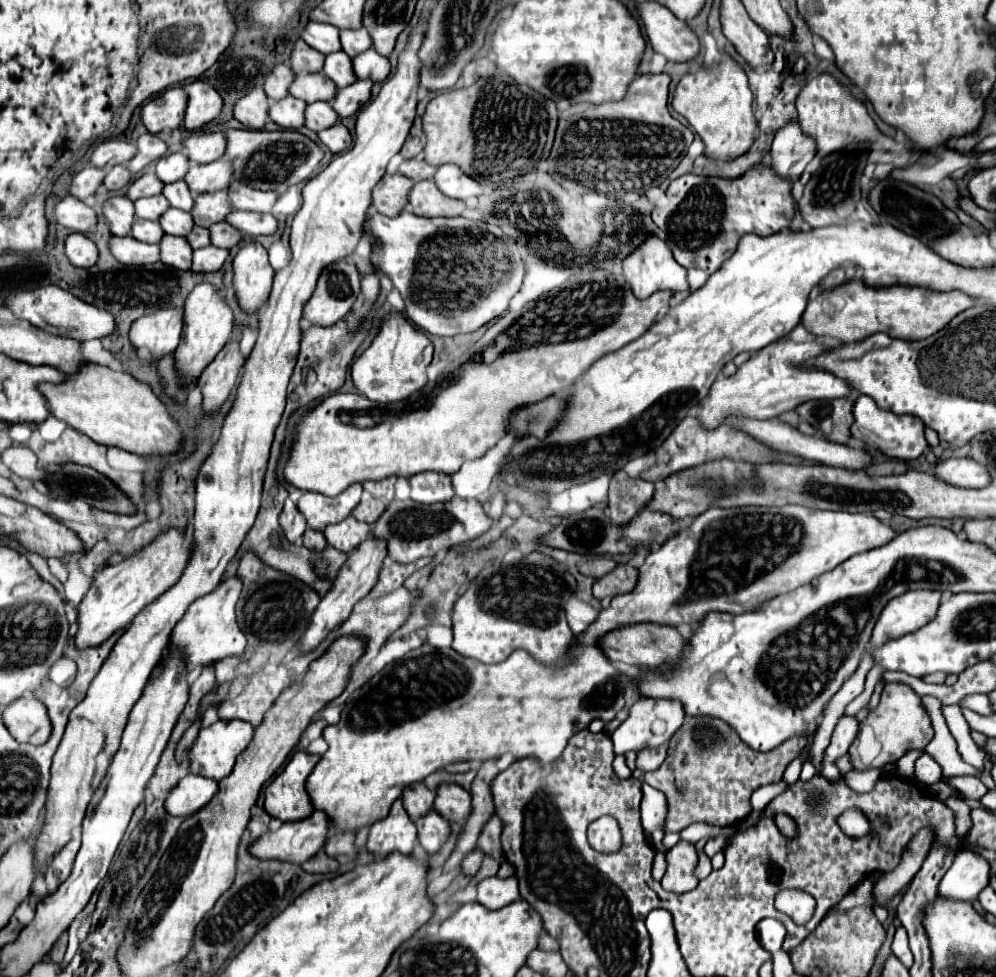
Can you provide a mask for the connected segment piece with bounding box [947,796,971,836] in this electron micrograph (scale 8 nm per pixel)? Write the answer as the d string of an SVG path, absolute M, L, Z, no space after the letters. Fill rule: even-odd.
M953 796L953 798L947 798L947 806L955 812L955 824L957 824L957 832L963 836L967 830L969 830L969 806L965 800L961 800L959 796Z

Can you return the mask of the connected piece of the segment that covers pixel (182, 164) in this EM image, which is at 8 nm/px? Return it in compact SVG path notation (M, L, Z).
M175 152L175 154L169 154L169 156L163 156L155 162L155 174L161 182L169 184L169 182L177 182L181 180L185 174L187 174L189 166L187 166L187 158L185 154L181 152Z

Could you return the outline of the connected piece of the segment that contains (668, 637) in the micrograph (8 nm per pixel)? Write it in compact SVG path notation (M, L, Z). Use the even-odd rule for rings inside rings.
M653 622L627 624L599 638L599 648L607 658L621 660L631 666L649 666L649 668L657 668L661 666L661 662L677 662L677 654L681 652L681 646L685 646L685 640L675 628L653 624Z

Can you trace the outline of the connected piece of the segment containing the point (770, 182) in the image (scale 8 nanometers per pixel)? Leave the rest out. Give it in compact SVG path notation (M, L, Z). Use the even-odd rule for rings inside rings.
M763 162L733 180L685 174L669 186L665 204L653 210L653 222L665 234L667 246L683 268L701 268L713 274L735 254L741 236L769 236L789 228L797 206L791 190L793 182L781 178L771 164Z

